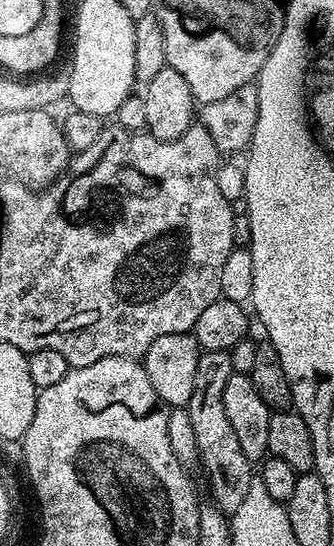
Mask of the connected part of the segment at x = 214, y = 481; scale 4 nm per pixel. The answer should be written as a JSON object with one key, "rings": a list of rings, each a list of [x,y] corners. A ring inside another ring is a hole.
{"rings":[[[200,352],[197,363],[197,379],[193,379],[193,399],[189,399],[189,403],[185,407],[189,411],[189,420],[193,422],[193,428],[197,434],[199,465],[207,472],[207,485],[211,488],[210,500],[222,513],[228,515],[235,513],[237,507],[241,507],[253,480],[253,463],[245,455],[245,451],[241,451],[241,442],[237,440],[237,434],[233,432],[233,426],[229,423],[229,415],[225,415],[225,383],[229,383],[231,372],[230,352]]]}

